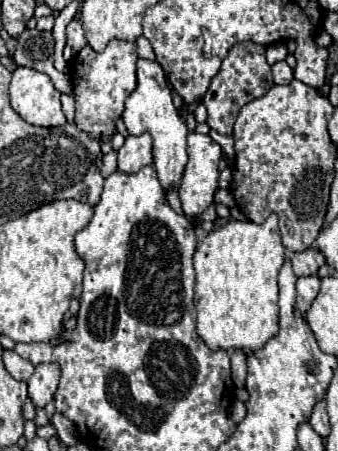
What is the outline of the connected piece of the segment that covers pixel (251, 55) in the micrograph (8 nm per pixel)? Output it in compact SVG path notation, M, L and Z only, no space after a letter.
M239 42L229 50L229 56L221 64L221 72L213 78L203 104L207 106L207 124L211 130L233 136L233 124L243 104L253 102L267 94L267 90L273 86L271 78L271 66L265 62L265 48L255 42Z

